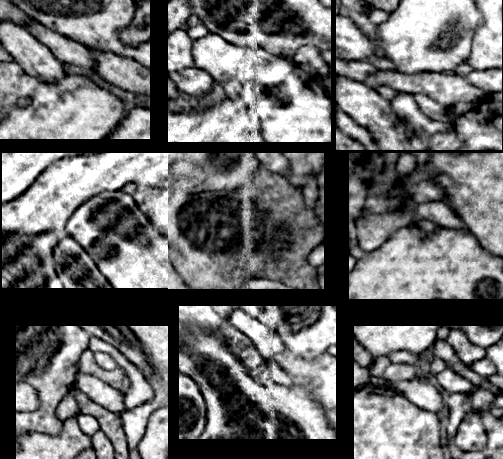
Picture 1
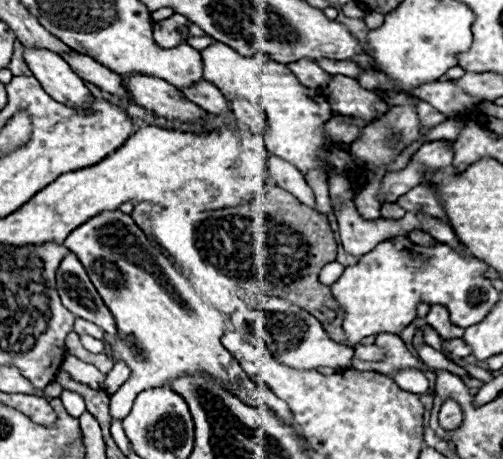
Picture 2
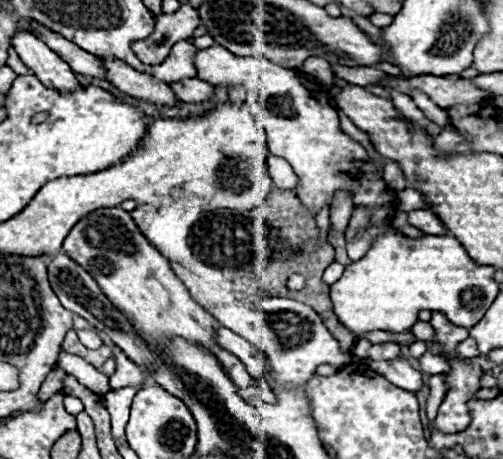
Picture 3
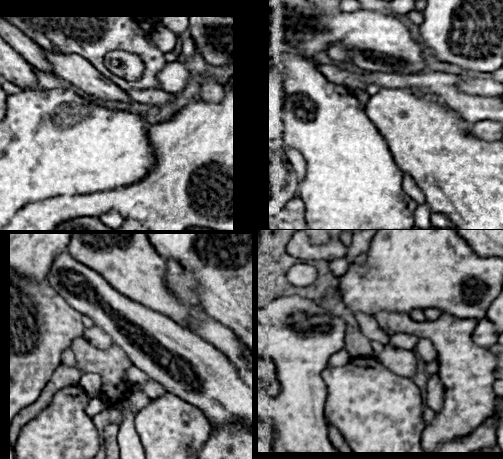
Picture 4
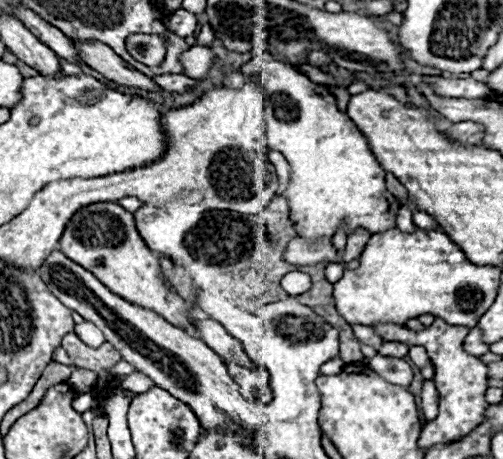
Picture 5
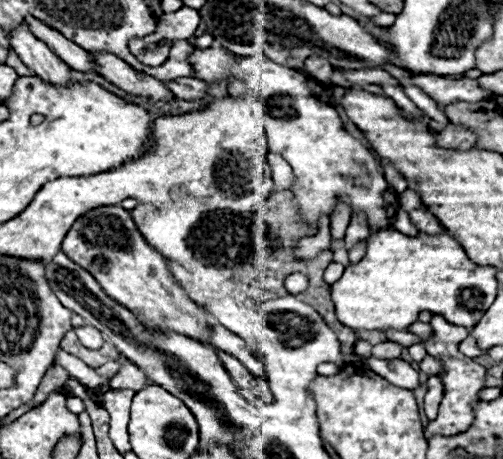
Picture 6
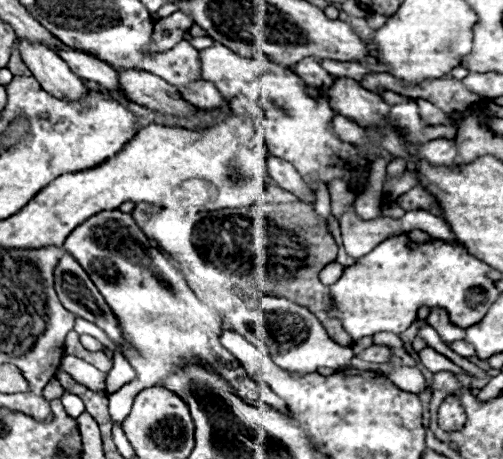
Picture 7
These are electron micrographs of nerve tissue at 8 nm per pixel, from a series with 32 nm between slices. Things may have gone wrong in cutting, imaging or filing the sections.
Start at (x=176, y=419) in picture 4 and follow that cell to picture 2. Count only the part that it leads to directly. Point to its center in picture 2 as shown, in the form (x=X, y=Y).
(x=161, y=428)

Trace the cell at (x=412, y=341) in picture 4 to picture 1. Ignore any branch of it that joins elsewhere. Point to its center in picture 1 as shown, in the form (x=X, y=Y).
(x=395, y=372)

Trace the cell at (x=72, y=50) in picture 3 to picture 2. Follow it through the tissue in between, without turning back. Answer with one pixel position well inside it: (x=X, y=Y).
(x=88, y=68)

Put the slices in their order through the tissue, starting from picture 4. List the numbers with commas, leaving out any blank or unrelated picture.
4, 5, 6, 3, 1, 7, 2

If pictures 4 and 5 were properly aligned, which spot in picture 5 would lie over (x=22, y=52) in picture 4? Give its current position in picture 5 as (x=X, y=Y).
(x=41, y=35)

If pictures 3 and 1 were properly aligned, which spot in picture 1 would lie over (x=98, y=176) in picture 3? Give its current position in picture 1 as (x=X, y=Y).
(x=100, y=158)

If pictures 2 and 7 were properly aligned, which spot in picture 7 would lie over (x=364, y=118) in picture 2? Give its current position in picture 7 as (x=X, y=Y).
(x=364, y=118)

